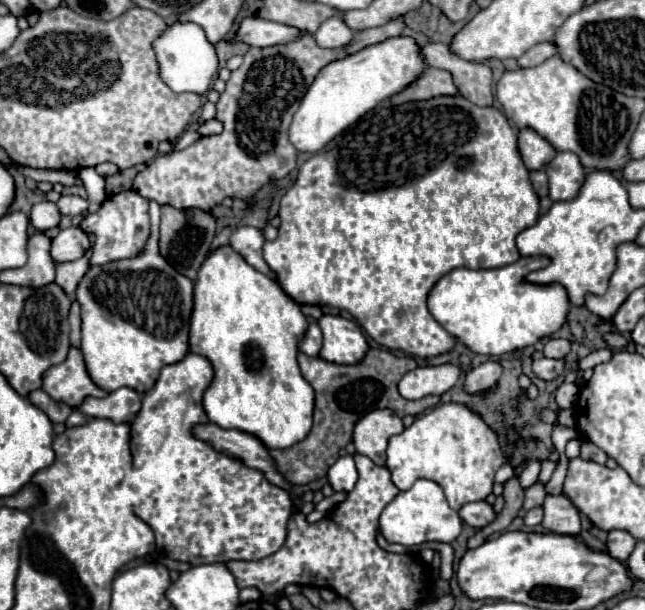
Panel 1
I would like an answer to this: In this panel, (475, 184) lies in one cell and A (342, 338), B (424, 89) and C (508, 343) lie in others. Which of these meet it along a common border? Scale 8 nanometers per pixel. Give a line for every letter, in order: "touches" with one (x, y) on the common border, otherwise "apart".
A: touches (360, 326)
B: touches (422, 100)
C: touches (447, 273)

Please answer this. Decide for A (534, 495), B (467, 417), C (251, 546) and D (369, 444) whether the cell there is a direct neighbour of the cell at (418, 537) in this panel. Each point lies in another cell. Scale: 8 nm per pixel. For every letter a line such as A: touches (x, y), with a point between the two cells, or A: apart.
A: apart
B: touches (438, 485)
C: apart
D: apart

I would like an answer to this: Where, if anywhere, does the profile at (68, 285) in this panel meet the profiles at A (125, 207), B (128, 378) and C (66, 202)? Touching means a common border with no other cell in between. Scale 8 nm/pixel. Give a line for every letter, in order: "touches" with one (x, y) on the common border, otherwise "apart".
A: touches (90, 257)
B: touches (80, 280)
C: apart

